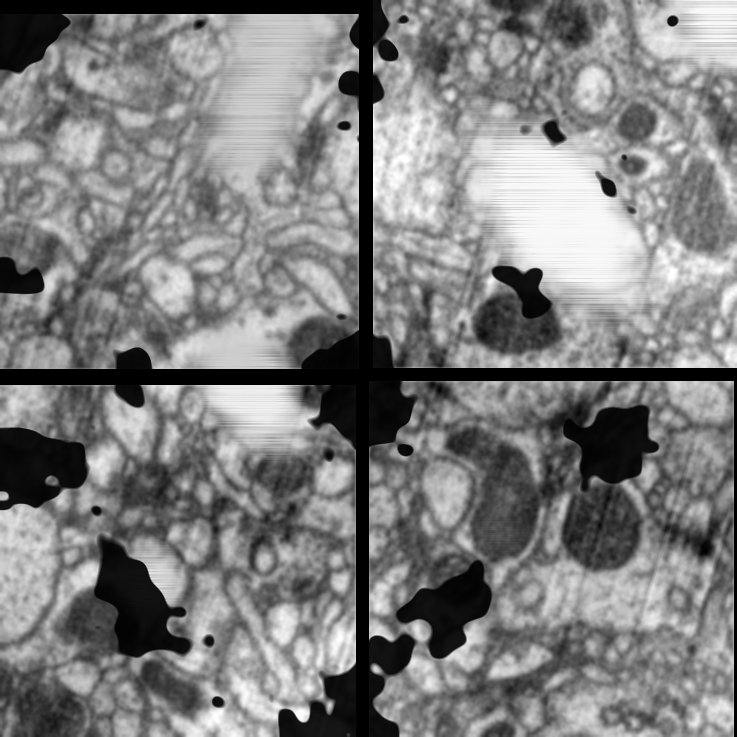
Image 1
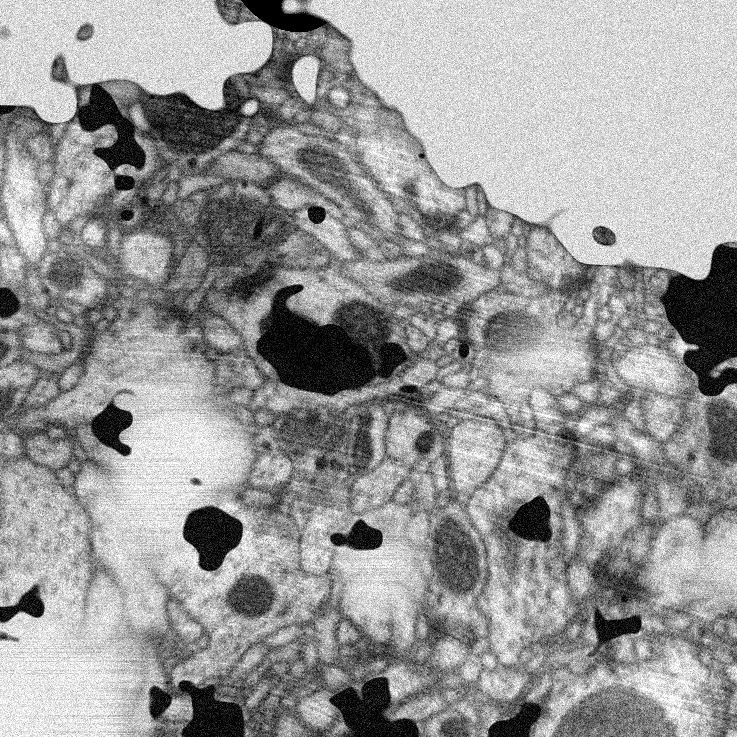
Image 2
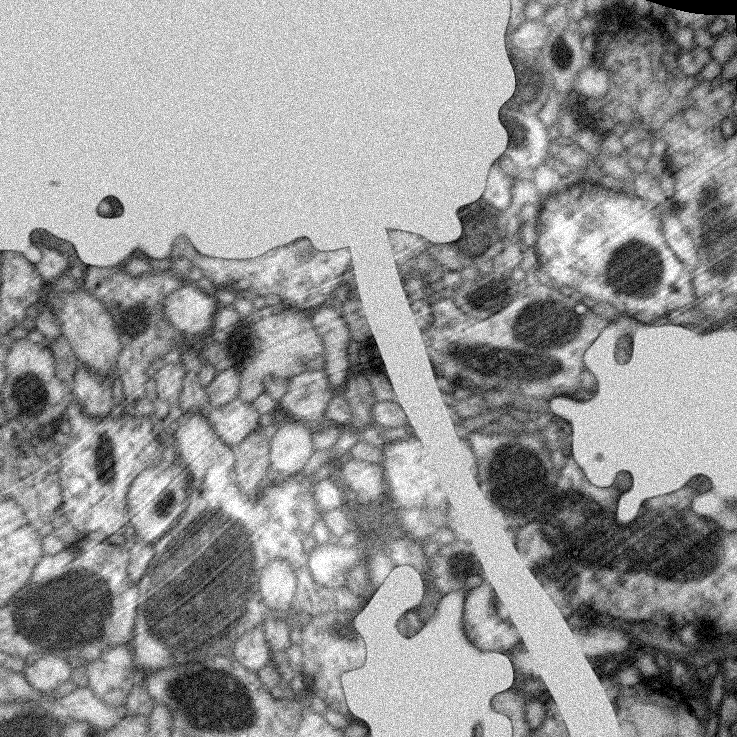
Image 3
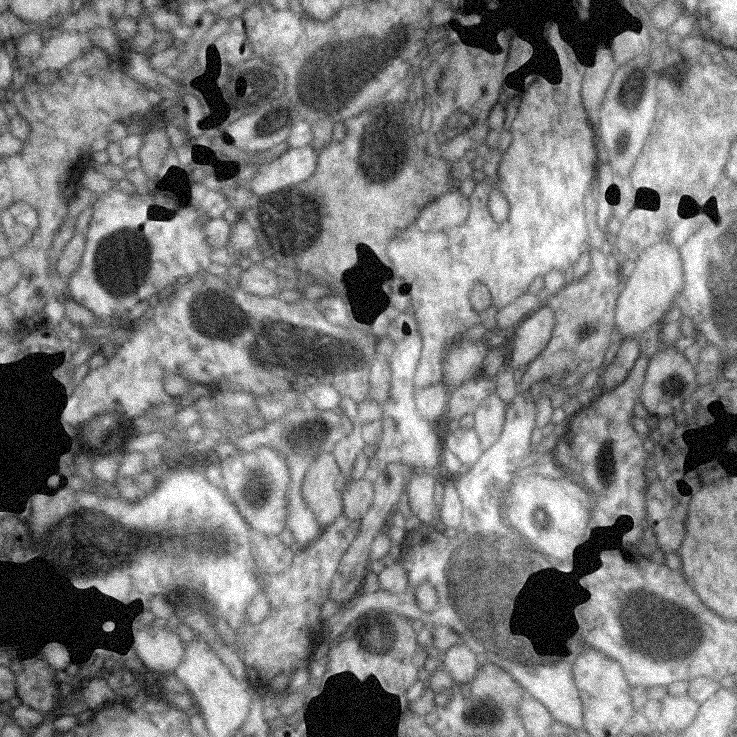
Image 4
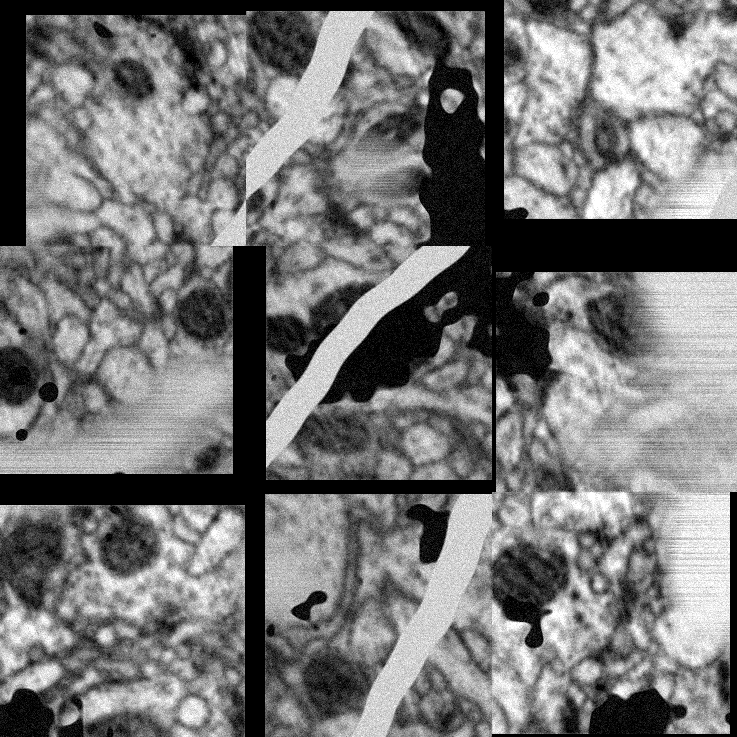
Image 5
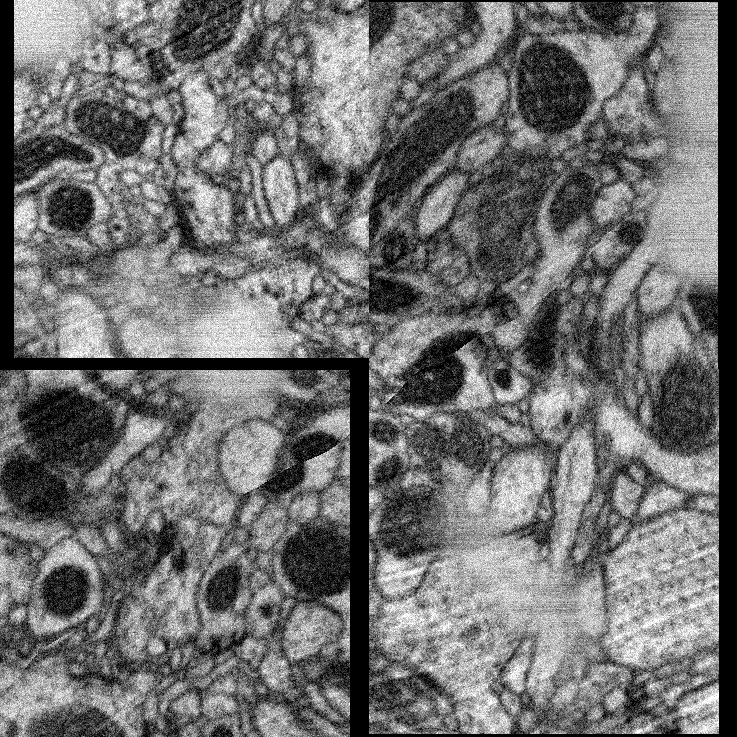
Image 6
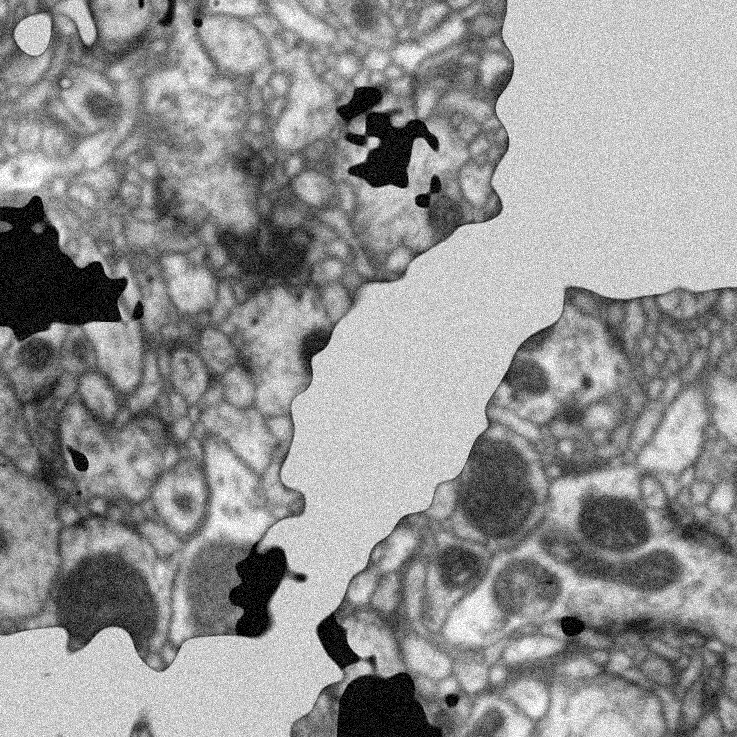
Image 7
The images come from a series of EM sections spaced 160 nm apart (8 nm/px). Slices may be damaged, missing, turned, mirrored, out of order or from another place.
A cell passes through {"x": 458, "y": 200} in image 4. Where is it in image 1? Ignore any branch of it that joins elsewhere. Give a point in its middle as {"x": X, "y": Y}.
{"x": 281, "y": 189}

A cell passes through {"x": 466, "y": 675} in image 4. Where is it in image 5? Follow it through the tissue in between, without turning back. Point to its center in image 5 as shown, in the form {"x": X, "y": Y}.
{"x": 71, "y": 337}

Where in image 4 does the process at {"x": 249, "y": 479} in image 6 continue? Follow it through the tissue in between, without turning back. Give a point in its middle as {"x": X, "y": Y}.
{"x": 323, "y": 487}

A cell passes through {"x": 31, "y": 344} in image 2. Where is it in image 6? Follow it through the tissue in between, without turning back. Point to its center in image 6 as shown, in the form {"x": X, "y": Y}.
{"x": 658, "y": 290}

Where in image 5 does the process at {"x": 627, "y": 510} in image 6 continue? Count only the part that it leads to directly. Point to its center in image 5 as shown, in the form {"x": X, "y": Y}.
{"x": 547, "y": 167}

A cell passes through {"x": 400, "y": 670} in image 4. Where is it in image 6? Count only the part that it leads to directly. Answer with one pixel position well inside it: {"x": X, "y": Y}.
{"x": 309, "y": 627}

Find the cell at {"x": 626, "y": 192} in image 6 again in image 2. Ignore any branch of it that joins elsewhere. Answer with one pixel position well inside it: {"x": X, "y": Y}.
{"x": 145, "y": 254}

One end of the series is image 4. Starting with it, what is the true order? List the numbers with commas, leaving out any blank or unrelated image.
4, 3, 7, 1, 5, 2, 6

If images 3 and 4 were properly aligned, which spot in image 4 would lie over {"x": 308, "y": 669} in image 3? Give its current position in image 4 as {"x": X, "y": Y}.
{"x": 402, "y": 666}

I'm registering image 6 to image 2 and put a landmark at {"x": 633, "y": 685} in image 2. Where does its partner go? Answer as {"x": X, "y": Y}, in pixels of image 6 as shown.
{"x": 67, "y": 710}

